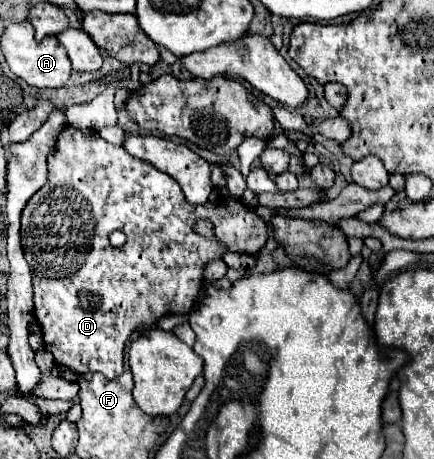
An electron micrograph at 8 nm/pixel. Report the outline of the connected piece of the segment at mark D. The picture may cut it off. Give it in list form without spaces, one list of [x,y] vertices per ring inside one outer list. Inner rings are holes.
[[[67,125],[63,129],[63,133],[57,139],[57,147],[55,153],[51,153],[51,161],[47,161],[49,167],[49,181],[47,185],[43,185],[43,189],[39,189],[39,193],[35,193],[35,197],[31,197],[31,201],[25,205],[23,209],[23,217],[21,217],[21,243],[25,249],[25,257],[27,263],[31,265],[31,273],[33,273],[33,303],[35,303],[35,319],[43,331],[43,341],[45,341],[45,349],[53,355],[55,365],[63,365],[67,369],[71,369],[77,375],[85,375],[85,373],[103,373],[107,379],[115,379],[119,377],[125,369],[123,369],[123,355],[125,355],[125,343],[131,337],[131,333],[139,327],[139,325],[151,325],[157,323],[163,315],[189,315],[191,309],[195,307],[195,301],[199,297],[199,291],[203,289],[203,269],[209,261],[219,259],[225,251],[245,253],[253,255],[257,253],[265,241],[267,241],[267,225],[265,221],[259,219],[259,215],[243,205],[237,197],[233,197],[227,189],[215,189],[211,193],[211,201],[207,201],[207,205],[203,207],[193,207],[185,201],[183,191],[179,189],[179,183],[173,177],[167,177],[167,173],[155,169],[153,165],[147,165],[147,161],[141,161],[133,155],[129,155],[123,147],[115,147],[111,143],[107,143],[105,139],[101,139],[95,131],[81,131],[75,129],[71,125]],[[199,219],[207,219],[213,223],[213,231],[216,237],[207,239],[199,233],[195,233],[195,223]],[[113,231],[123,231],[127,235],[125,245],[121,247],[113,247],[109,243],[109,235]]]

